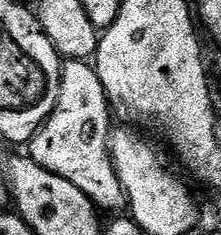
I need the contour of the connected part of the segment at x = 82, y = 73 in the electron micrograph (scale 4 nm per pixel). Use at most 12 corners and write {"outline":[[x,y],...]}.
{"outline":[[64,59],[31,159],[99,210],[122,209],[111,101],[94,67]]}

